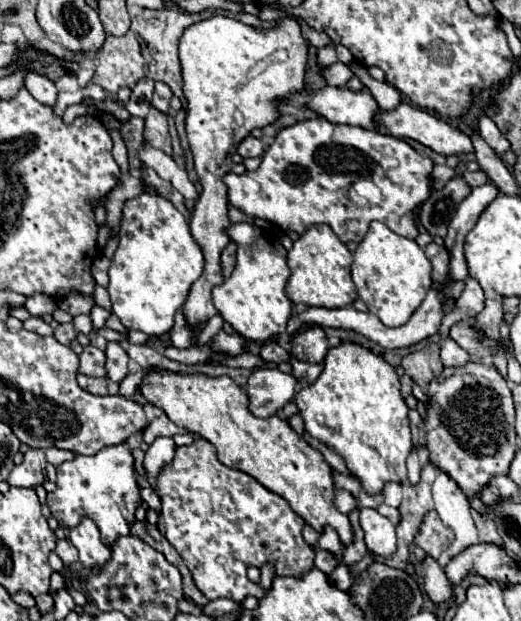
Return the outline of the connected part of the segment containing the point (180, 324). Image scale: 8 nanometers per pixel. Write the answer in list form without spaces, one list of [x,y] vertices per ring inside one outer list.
[[[183,311],[175,313],[175,325],[173,325],[173,329],[169,331],[169,341],[171,341],[171,345],[177,347],[177,349],[187,349],[187,347],[191,347],[191,341],[193,341],[195,335],[197,335],[197,331],[187,325],[187,321],[185,321],[185,317],[183,317]]]

